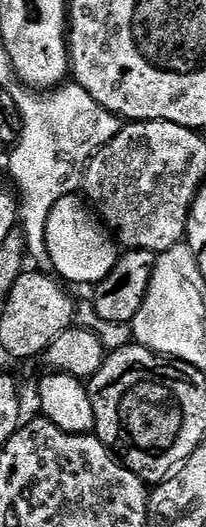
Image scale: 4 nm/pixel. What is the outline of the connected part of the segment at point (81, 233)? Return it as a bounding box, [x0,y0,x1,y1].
[46,193,120,284]

